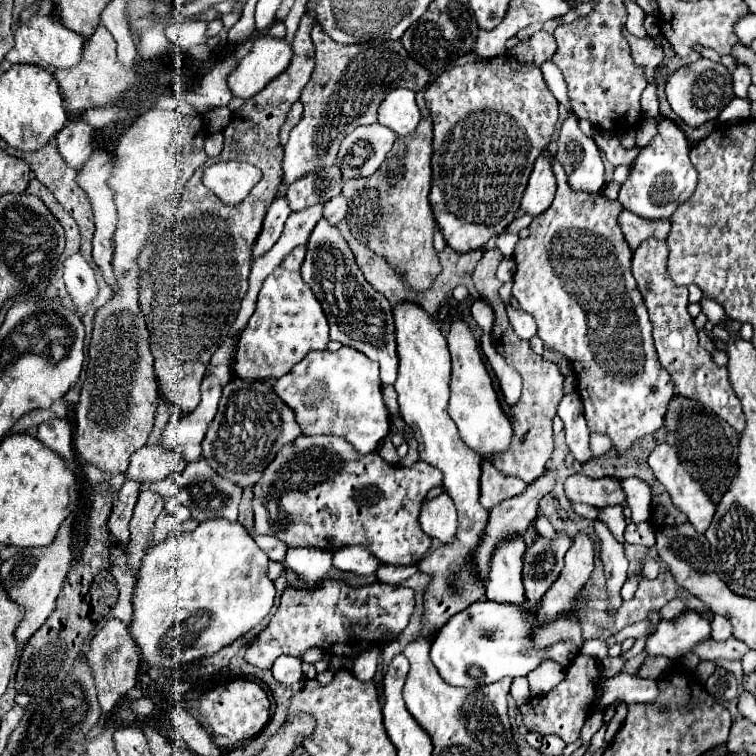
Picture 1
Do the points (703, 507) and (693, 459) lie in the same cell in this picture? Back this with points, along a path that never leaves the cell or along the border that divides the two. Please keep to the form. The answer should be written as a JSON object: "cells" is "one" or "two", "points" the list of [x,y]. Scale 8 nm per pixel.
{"cells":"two","points":[[658,441],[669,443],[675,447],[679,460],[687,469],[687,472],[702,486],[702,489],[717,506]]}

